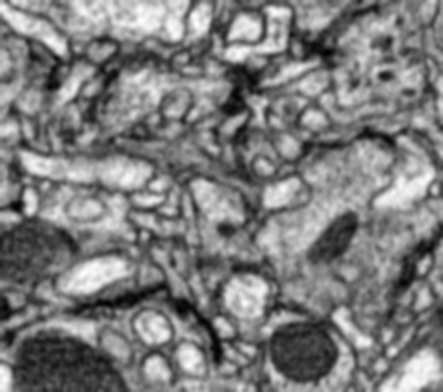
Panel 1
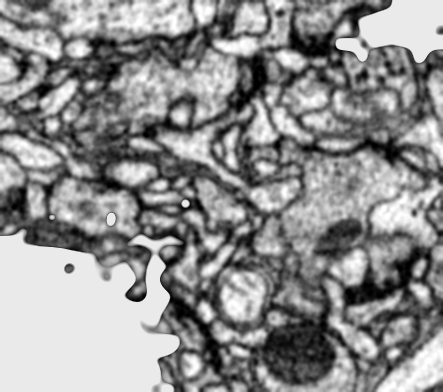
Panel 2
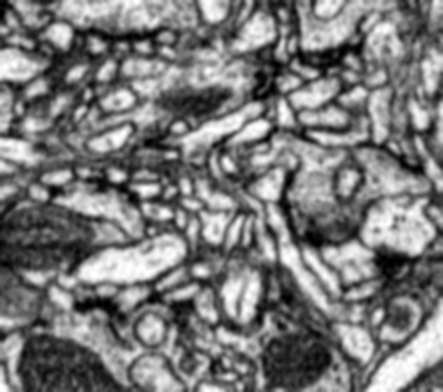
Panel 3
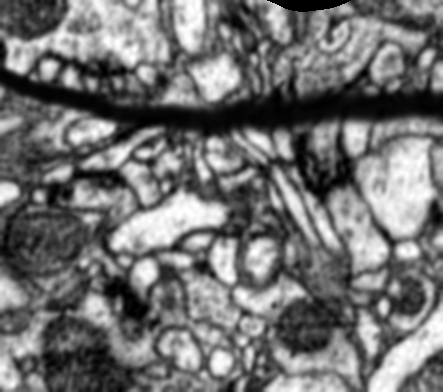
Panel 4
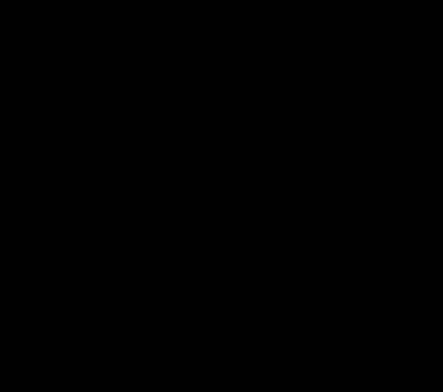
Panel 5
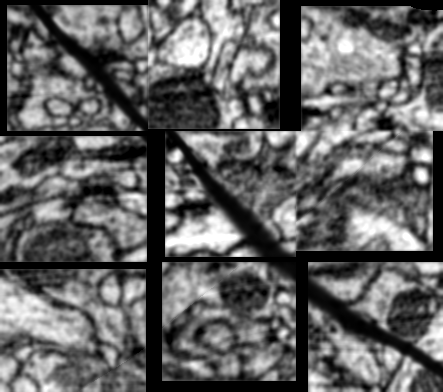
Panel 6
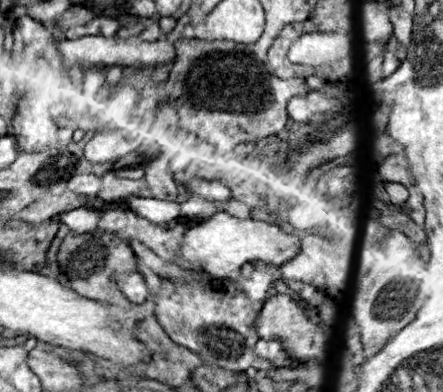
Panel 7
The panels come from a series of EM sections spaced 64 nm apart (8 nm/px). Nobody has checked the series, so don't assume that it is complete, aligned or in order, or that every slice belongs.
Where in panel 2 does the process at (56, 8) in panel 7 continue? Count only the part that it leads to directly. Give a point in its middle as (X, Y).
(43, 41)

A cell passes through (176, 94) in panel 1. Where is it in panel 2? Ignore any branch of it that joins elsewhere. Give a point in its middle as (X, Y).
(181, 114)

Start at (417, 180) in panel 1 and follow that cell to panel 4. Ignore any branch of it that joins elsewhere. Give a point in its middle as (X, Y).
(401, 187)

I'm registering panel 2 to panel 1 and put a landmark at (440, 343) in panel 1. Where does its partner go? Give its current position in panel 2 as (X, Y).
(442, 344)

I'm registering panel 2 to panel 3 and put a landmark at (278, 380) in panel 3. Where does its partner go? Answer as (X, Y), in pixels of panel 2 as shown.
(279, 370)

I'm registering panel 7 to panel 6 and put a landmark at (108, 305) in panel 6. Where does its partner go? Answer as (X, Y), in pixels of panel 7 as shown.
(134, 302)

